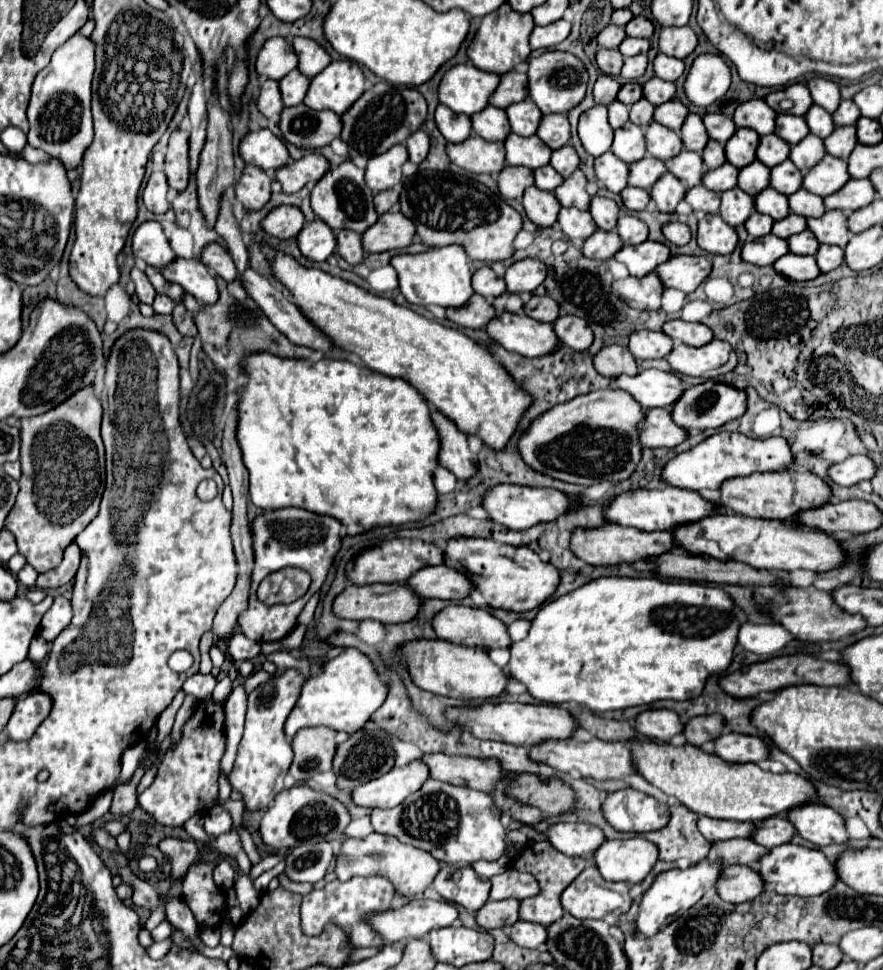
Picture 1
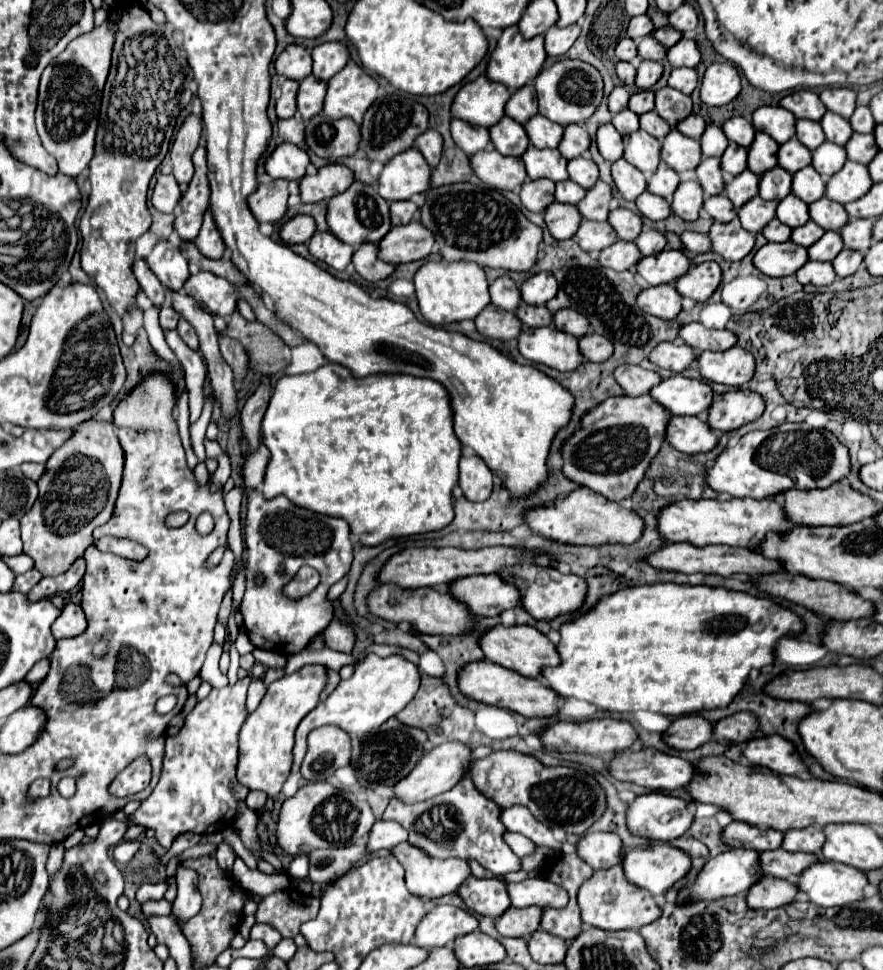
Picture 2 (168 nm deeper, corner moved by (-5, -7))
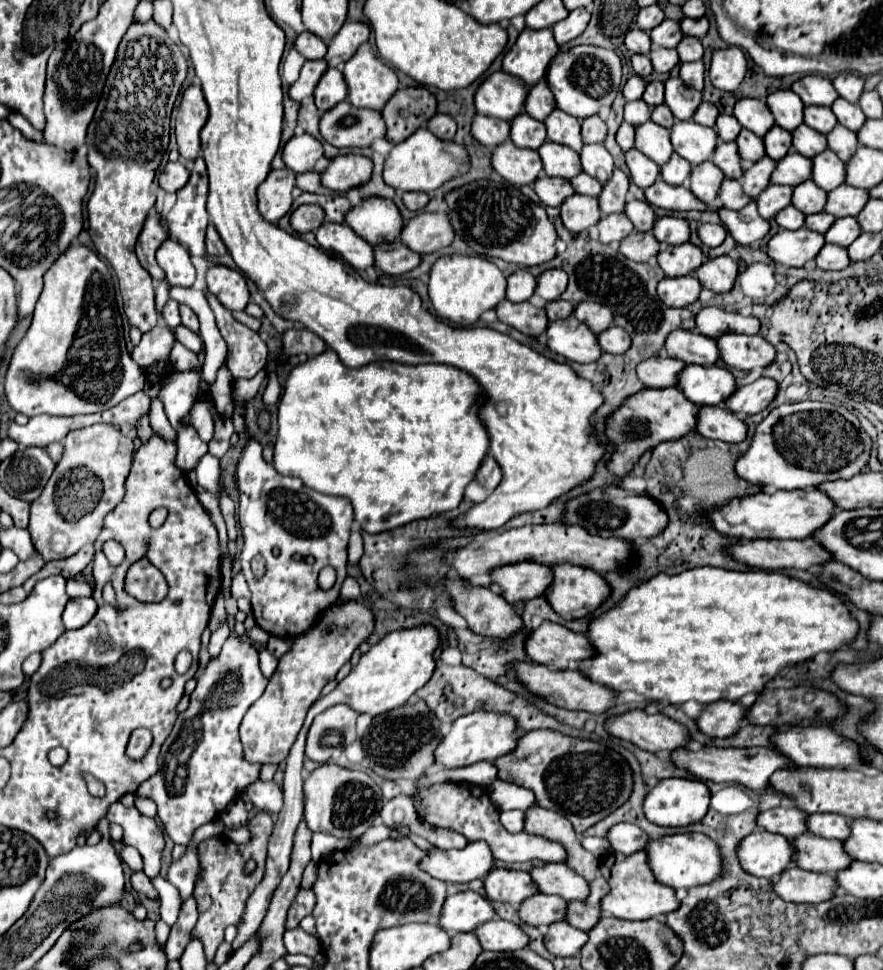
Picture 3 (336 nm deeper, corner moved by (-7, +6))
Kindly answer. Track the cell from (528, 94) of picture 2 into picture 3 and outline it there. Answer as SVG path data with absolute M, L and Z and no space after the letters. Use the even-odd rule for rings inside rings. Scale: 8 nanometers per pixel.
M539 81L535 87L531 87L529 97L525 101L525 111L537 119L537 121L545 121L545 117L549 117L549 113L555 109L555 101L553 101L553 93L547 85L547 81Z

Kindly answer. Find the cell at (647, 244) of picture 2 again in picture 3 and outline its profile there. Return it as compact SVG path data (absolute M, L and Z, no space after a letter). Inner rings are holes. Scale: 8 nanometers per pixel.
M659 217L653 227L653 235L663 245L679 245L687 243L691 237L691 229L687 219L679 217Z

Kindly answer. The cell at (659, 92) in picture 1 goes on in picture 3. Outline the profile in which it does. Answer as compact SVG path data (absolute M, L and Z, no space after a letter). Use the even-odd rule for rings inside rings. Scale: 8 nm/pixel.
M669 79L665 81L665 103L673 111L673 115L681 121L693 119L693 113L701 105L701 93L689 85L685 85L681 79Z

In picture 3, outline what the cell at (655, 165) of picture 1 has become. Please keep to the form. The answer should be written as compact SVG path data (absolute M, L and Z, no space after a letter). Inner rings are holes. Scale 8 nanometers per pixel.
M673 153L673 157L669 159L669 163L665 163L661 167L661 179L669 185L683 185L685 179L691 173L691 165L689 161L685 161L683 157L679 157L677 153Z

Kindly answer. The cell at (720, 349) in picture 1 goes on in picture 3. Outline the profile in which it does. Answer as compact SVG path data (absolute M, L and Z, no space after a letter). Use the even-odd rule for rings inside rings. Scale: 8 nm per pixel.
M725 333L717 343L721 349L721 361L735 369L751 371L755 367L767 367L775 359L775 347L761 335Z

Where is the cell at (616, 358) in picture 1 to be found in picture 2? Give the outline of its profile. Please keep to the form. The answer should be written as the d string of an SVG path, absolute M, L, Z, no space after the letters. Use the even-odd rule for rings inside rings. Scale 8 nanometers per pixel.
M621 364L619 368L615 368L613 376L627 396L647 394L657 382L661 382L661 376L657 372L645 370L635 364Z

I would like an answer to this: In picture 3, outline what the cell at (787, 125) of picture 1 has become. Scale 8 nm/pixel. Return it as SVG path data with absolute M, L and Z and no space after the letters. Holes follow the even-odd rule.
M805 107L805 123L827 135L837 125L837 117L831 113L831 107Z

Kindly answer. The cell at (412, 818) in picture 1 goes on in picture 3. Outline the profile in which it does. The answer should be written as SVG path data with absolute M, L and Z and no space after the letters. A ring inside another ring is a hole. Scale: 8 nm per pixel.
M437 783L431 785L429 789L423 789L415 795L415 809L421 819L425 819L433 827L443 827L461 833L467 837L469 843L473 841L485 841L495 859L501 859L505 863L515 863L515 861L531 861L539 859L543 863L563 863L567 861L567 851L563 845L557 841L531 835L531 833L509 833L501 821L499 821L499 811L489 799L489 791L485 787L473 785L473 783Z

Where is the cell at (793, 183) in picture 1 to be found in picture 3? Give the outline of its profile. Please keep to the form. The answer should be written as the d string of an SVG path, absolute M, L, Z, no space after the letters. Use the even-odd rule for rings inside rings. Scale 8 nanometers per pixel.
M825 149L813 157L813 181L825 191L833 191L845 183L845 163L831 149Z

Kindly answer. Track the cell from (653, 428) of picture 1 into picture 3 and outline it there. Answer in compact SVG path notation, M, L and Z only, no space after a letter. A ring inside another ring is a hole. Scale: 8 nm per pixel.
M701 407L699 409L699 423L697 433L709 439L719 439L725 443L741 443L747 439L749 425L739 419L727 407Z

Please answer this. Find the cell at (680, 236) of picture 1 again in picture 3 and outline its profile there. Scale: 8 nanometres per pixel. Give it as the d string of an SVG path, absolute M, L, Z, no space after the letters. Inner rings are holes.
M705 223L699 227L699 237L701 241L707 245L707 247L719 247L725 237L727 237L727 231L723 225L711 225L711 223Z

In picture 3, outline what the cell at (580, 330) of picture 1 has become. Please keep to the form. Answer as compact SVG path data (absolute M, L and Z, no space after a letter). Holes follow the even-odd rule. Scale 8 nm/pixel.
M611 327L611 329L607 329L605 333L599 335L599 345L607 353L621 355L631 347L631 337L629 337L629 333L625 329Z

